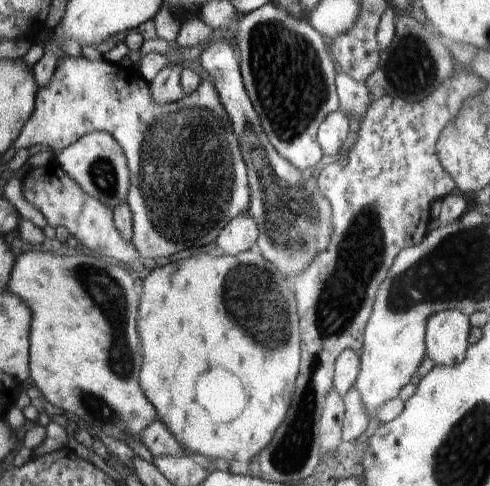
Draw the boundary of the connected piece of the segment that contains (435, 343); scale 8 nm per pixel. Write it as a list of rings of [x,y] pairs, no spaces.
[[[445,310],[428,319],[425,332],[426,354],[434,366],[454,366],[464,360],[470,334],[469,316],[460,310]]]

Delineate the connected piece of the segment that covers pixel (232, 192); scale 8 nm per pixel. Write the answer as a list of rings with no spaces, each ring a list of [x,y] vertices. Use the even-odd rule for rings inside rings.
[[[65,55],[64,59],[56,67],[56,70],[54,70],[54,76],[52,76],[50,84],[46,84],[44,88],[38,87],[34,110],[30,118],[26,121],[20,136],[13,142],[12,149],[28,149],[30,146],[40,144],[48,145],[52,152],[57,154],[62,152],[64,148],[68,148],[68,146],[74,144],[74,142],[82,138],[85,134],[94,131],[104,131],[111,134],[114,140],[122,146],[122,150],[127,158],[128,170],[130,172],[130,188],[127,194],[127,204],[132,213],[132,244],[134,244],[138,256],[142,256],[142,258],[161,258],[162,256],[168,258],[168,256],[174,256],[174,254],[178,254],[182,250],[188,250],[188,248],[200,248],[200,246],[206,246],[207,244],[215,245],[216,237],[222,232],[226,224],[235,216],[248,212],[250,188],[248,188],[247,168],[242,158],[240,145],[236,133],[233,130],[230,116],[226,114],[224,106],[222,106],[222,102],[218,98],[218,92],[216,92],[215,86],[208,78],[205,80],[202,79],[200,86],[192,94],[183,95],[174,103],[165,105],[156,104],[152,100],[152,96],[150,96],[148,82],[142,77],[140,66],[111,63],[106,59],[92,61],[83,55],[80,57]]]

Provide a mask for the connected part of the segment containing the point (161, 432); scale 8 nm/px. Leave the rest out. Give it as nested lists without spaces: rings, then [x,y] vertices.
[[[154,420],[146,430],[142,430],[141,442],[146,446],[153,456],[177,456],[187,454],[187,449],[176,442],[174,434],[166,428],[160,420]]]

